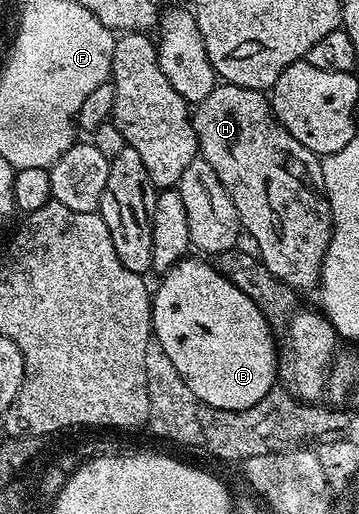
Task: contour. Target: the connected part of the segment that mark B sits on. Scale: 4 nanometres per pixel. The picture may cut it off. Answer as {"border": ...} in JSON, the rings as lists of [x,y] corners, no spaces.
{"border":[[[204,257],[192,258],[179,259],[169,271],[159,276],[160,284],[151,292],[152,334],[203,406],[234,411],[246,409],[262,401],[277,382],[278,347],[272,344],[274,332],[260,306],[237,285],[231,284],[216,265]]]}

